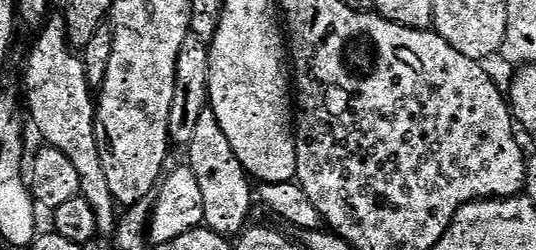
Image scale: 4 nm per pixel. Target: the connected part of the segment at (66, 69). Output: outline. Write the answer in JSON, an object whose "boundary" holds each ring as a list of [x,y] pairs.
{"boundary":[[[49,16],[35,37],[36,42],[28,53],[28,66],[24,69],[22,92],[31,128],[33,125],[40,132],[44,140],[41,142],[47,148],[62,151],[62,155],[74,163],[80,176],[80,196],[90,203],[90,207],[94,207],[97,234],[115,234],[118,229],[118,206],[110,193],[106,171],[102,171],[102,155],[96,142],[96,101],[94,89],[87,83],[83,56],[68,41],[63,16]]]}

